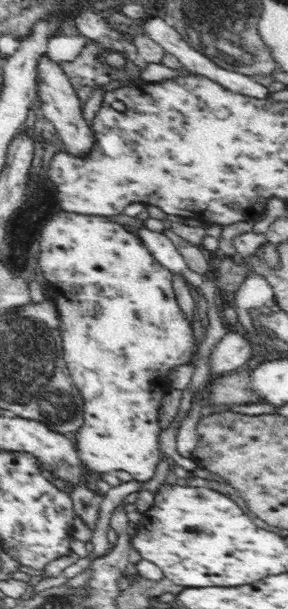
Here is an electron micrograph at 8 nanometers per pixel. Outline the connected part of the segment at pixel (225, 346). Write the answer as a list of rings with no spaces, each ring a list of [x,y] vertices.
[[[228,331],[212,352],[209,376],[214,378],[226,372],[239,371],[254,362],[252,342],[242,334]]]

